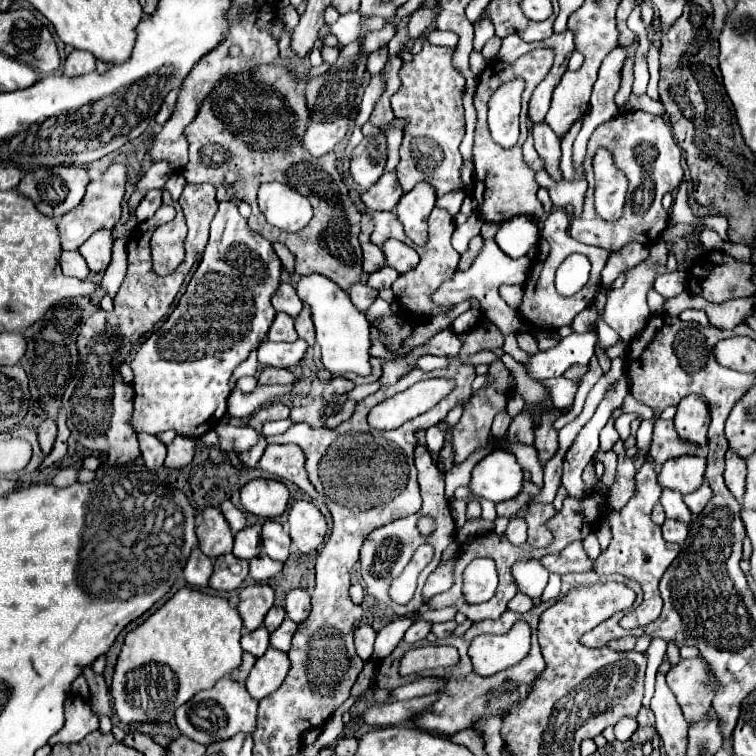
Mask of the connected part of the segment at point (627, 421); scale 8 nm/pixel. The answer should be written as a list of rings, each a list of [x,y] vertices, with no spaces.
[[[635,413],[619,415],[619,417],[615,419],[615,429],[619,431],[621,439],[627,439],[627,437],[629,437],[629,433],[631,433],[631,423],[633,423],[635,419],[637,419],[637,415],[635,415]]]

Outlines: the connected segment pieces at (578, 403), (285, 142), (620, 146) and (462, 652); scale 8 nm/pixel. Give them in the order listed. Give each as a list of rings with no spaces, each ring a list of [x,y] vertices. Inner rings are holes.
[[[594,354],[589,363],[589,371],[580,380],[579,388],[574,398],[574,407],[567,414],[560,416],[554,423],[554,428],[560,430],[567,422],[574,420],[583,410],[586,397],[593,385],[602,377],[603,371]]]
[[[273,63],[269,67],[259,67],[249,75],[223,79],[217,85],[217,91],[203,103],[197,119],[185,129],[189,163],[183,169],[183,177],[187,183],[213,183],[217,187],[217,201],[225,201],[227,197],[247,201],[253,207],[249,227],[271,243],[279,241],[287,245],[297,259],[297,275],[321,273],[347,291],[363,277],[361,245],[357,241],[361,213],[349,199],[341,175],[337,173],[335,155],[327,153],[317,159],[305,155],[305,149],[301,147],[301,135],[309,123],[309,113],[305,111],[305,99],[299,93],[297,81],[299,77],[295,73]],[[269,181],[289,183],[289,187],[307,193],[315,215],[305,231],[289,235],[287,231],[277,231],[277,227],[265,223],[265,215],[261,215],[257,207],[257,187]]]
[[[627,111],[599,125],[593,131],[591,141],[587,145],[585,174],[588,188],[581,217],[575,217],[571,221],[571,237],[581,243],[595,245],[607,251],[617,251],[631,241],[637,241],[643,245],[651,245],[653,241],[657,241],[661,231],[667,225],[667,215],[669,215],[661,207],[661,199],[665,193],[671,193],[683,181],[683,169],[679,165],[679,157],[681,157],[681,149],[673,141],[671,129],[667,127],[661,115],[651,115],[643,111],[633,111],[633,113]],[[597,149],[607,149],[613,155],[615,165],[629,179],[623,215],[617,221],[605,221],[597,217],[593,209],[593,185],[595,185],[593,183],[593,157]]]
[[[556,600],[544,601],[539,604],[539,607],[533,607],[529,609],[527,613],[518,614],[513,613],[513,611],[507,611],[505,615],[501,615],[497,621],[491,621],[491,619],[485,619],[485,621],[477,621],[473,623],[467,633],[459,639],[455,639],[455,647],[459,649],[459,657],[461,657],[461,663],[453,667],[452,675],[449,682],[447,680],[446,685],[443,689],[437,691],[439,699],[433,703],[431,711],[423,711],[421,715],[417,715],[413,719],[413,723],[419,727],[419,729],[425,729],[425,731],[437,731],[437,733],[443,733],[443,735],[453,735],[455,731],[461,731],[461,729],[467,729],[473,725],[473,719],[481,719],[485,715],[501,715],[501,713],[507,713],[509,707],[517,701],[521,701],[527,691],[529,691],[529,685],[531,681],[545,669],[545,663],[543,663],[543,655],[541,653],[541,648],[538,643],[537,637],[537,626],[539,623],[539,615],[549,608]],[[518,619],[523,619],[531,625],[533,629],[533,643],[531,643],[531,653],[529,657],[525,657],[521,663],[517,663],[515,667],[509,667],[505,669],[503,673],[497,673],[493,677],[479,677],[471,671],[471,661],[467,657],[467,647],[471,643],[471,639],[475,635],[494,633],[496,635],[505,634],[510,630],[512,625]]]

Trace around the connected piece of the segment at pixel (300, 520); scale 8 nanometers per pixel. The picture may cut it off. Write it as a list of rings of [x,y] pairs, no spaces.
[[[297,501],[287,515],[289,535],[301,553],[315,551],[327,533],[327,521],[323,513],[309,501]]]

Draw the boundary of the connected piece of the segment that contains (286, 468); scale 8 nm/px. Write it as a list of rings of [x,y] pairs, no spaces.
[[[269,445],[269,449],[265,449],[263,457],[259,459],[259,469],[295,483],[315,499],[317,491],[309,483],[303,465],[303,451],[297,445]]]

